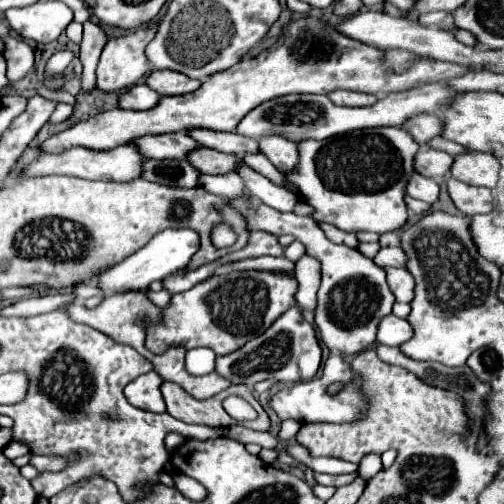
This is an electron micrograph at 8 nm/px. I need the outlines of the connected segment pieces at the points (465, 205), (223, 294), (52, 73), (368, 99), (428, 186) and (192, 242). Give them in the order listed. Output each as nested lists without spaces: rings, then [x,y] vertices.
[[[448,179],[448,193],[454,201],[454,205],[464,213],[464,215],[478,215],[478,213],[488,213],[492,209],[492,193],[486,187],[472,187],[468,183]]]
[[[234,271],[228,275],[214,275],[206,281],[200,281],[192,289],[184,293],[176,293],[170,297],[170,303],[162,307],[162,319],[148,323],[146,329],[146,347],[152,353],[164,353],[168,347],[208,347],[216,355],[228,355],[242,347],[250,335],[262,335],[266,327],[276,321],[276,315],[284,313],[294,303],[298,281],[292,273],[274,273],[274,271]]]
[[[58,51],[58,53],[54,53],[48,59],[46,67],[44,67],[44,75],[46,77],[58,77],[58,75],[62,75],[72,59],[74,59],[74,55],[70,51]]]
[[[332,91],[328,95],[334,103],[346,105],[346,107],[366,107],[378,101],[376,95],[368,95],[368,93],[356,93],[356,91]]]
[[[414,173],[408,181],[408,187],[406,187],[406,193],[414,199],[422,199],[426,203],[434,203],[438,199],[438,193],[440,193],[440,185],[430,179],[430,177],[424,177],[424,175],[418,175]]]
[[[166,229],[150,239],[148,245],[144,245],[140,251],[134,255],[126,257],[112,269],[108,269],[98,285],[104,291],[104,297],[116,295],[116,293],[126,293],[126,291],[136,291],[136,289],[146,289],[152,281],[162,281],[168,275],[186,269],[194,257],[194,253],[200,249],[200,235],[194,229]]]

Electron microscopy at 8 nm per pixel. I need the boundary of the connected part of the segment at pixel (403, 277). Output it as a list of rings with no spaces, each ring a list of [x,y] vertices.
[[[384,267],[384,271],[386,271],[388,285],[390,285],[390,291],[394,293],[396,301],[410,303],[412,295],[414,295],[414,279],[412,279],[412,275],[402,267]]]

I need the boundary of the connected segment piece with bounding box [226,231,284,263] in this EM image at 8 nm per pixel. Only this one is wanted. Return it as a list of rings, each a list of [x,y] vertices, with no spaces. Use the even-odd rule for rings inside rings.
[[[254,231],[254,233],[250,233],[248,245],[244,249],[238,249],[238,251],[226,255],[226,263],[246,259],[246,257],[262,257],[262,255],[280,257],[280,255],[284,255],[284,247],[278,243],[278,239],[274,235],[264,235],[264,233]]]

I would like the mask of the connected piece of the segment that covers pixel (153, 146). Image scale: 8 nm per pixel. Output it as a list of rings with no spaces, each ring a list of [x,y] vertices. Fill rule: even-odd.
[[[184,131],[164,135],[142,135],[136,137],[130,145],[134,145],[140,155],[146,155],[148,159],[184,159],[188,151],[200,147]]]

